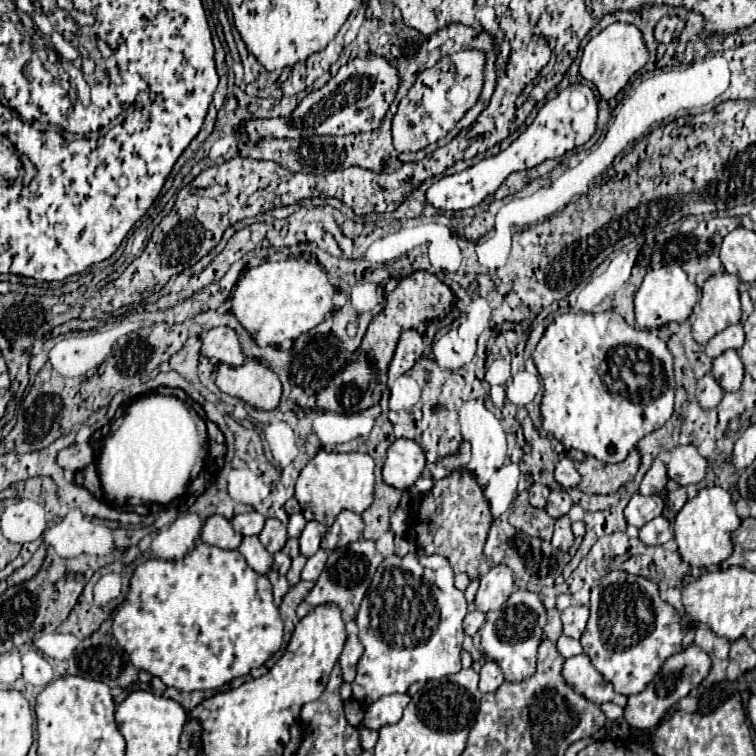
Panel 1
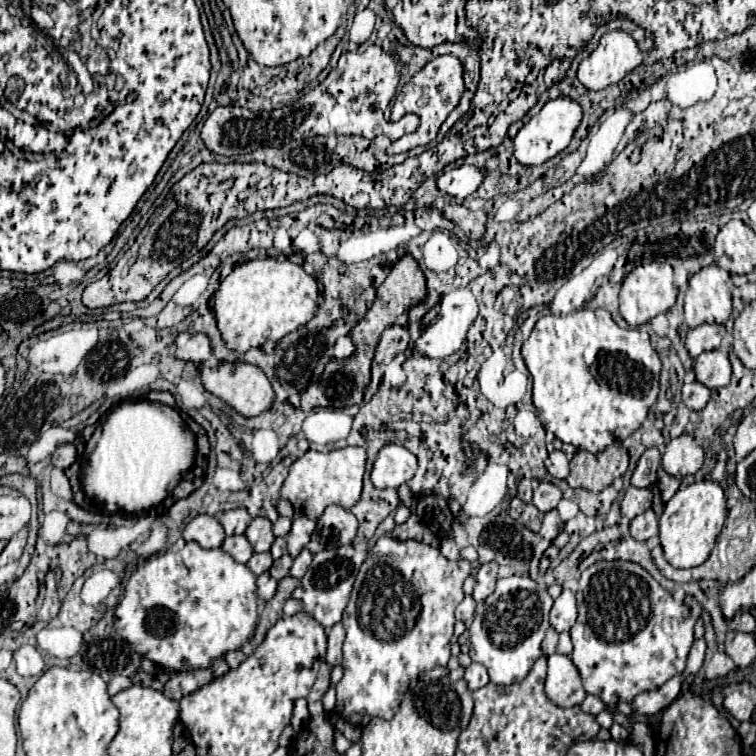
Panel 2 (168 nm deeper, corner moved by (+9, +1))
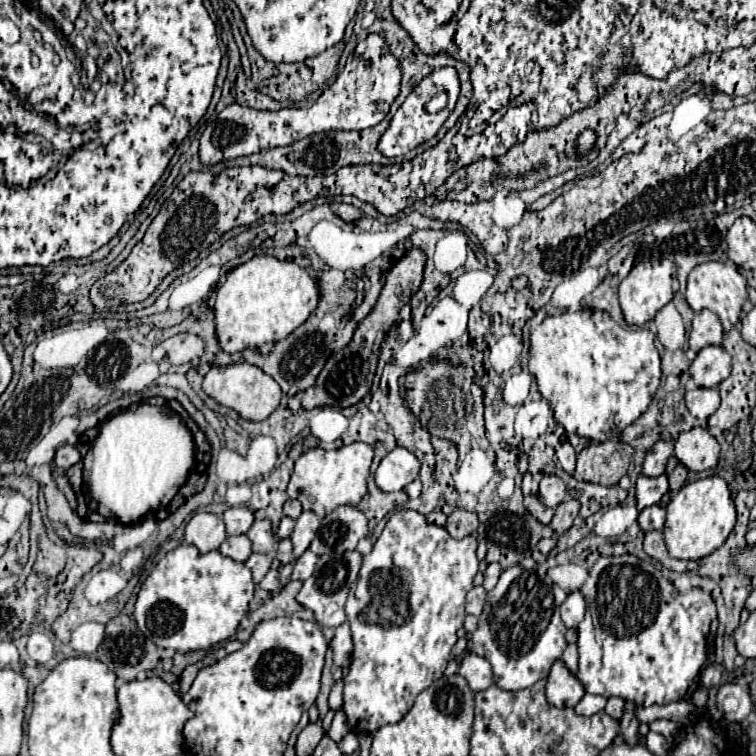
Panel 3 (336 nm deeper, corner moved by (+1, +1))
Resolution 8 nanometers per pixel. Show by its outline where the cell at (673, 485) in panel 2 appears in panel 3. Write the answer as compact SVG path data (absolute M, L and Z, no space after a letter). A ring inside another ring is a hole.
M672 456L668 460L668 466L666 466L666 476L668 476L668 482L670 482L670 492L678 492L688 480L688 470Z

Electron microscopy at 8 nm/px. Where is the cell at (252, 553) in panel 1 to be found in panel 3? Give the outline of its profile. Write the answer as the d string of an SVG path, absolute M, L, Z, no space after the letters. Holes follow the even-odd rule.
M242 534L242 536L230 536L222 542L222 546L218 548L224 556L236 560L236 562L246 562L246 558L252 554L252 546L250 540Z

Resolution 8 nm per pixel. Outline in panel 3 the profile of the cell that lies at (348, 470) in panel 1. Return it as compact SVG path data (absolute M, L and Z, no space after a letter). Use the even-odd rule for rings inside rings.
M354 442L338 450L322 450L322 448L306 450L296 460L296 466L288 484L288 496L300 500L302 508L318 514L320 520L342 504L356 506L368 490L366 480L370 476L372 458L374 458L374 448L366 446L364 442Z

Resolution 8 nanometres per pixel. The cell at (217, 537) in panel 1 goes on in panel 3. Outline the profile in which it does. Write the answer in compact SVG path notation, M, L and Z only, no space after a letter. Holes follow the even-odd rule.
M194 514L186 524L184 540L194 544L202 554L210 550L218 550L218 546L228 538L224 522L216 514Z

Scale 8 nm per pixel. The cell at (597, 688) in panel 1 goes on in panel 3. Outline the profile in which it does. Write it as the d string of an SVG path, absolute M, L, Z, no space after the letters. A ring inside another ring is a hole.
M556 660L546 684L548 702L556 708L566 708L566 706L574 708L582 696L584 696L582 682L578 682L578 678L564 666L562 660Z

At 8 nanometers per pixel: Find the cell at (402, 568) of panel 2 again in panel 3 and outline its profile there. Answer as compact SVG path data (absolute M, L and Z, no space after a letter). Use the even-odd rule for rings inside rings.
M414 510L396 512L388 520L372 552L364 556L360 574L350 586L346 602L354 654L350 672L344 678L342 710L348 716L348 726L352 732L374 734L386 724L400 722L412 708L416 696L444 674L452 656L452 648L456 644L456 632L462 628L462 622L466 618L464 598L474 586L472 582L476 574L476 538L466 536L462 540L456 540L446 532L446 528L426 524L424 516Z

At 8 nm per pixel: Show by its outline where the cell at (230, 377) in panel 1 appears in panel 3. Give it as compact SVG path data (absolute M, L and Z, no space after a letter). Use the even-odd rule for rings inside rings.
M238 362L230 366L214 366L204 376L204 392L214 398L218 404L234 408L244 420L266 420L280 404L280 386L258 366Z

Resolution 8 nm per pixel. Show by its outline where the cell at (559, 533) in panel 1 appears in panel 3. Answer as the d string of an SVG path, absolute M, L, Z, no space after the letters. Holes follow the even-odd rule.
M564 500L562 504L556 506L554 518L552 518L552 522L550 522L550 528L556 532L556 536L564 534L564 532L572 526L574 518L578 516L578 510L580 510L578 500Z

